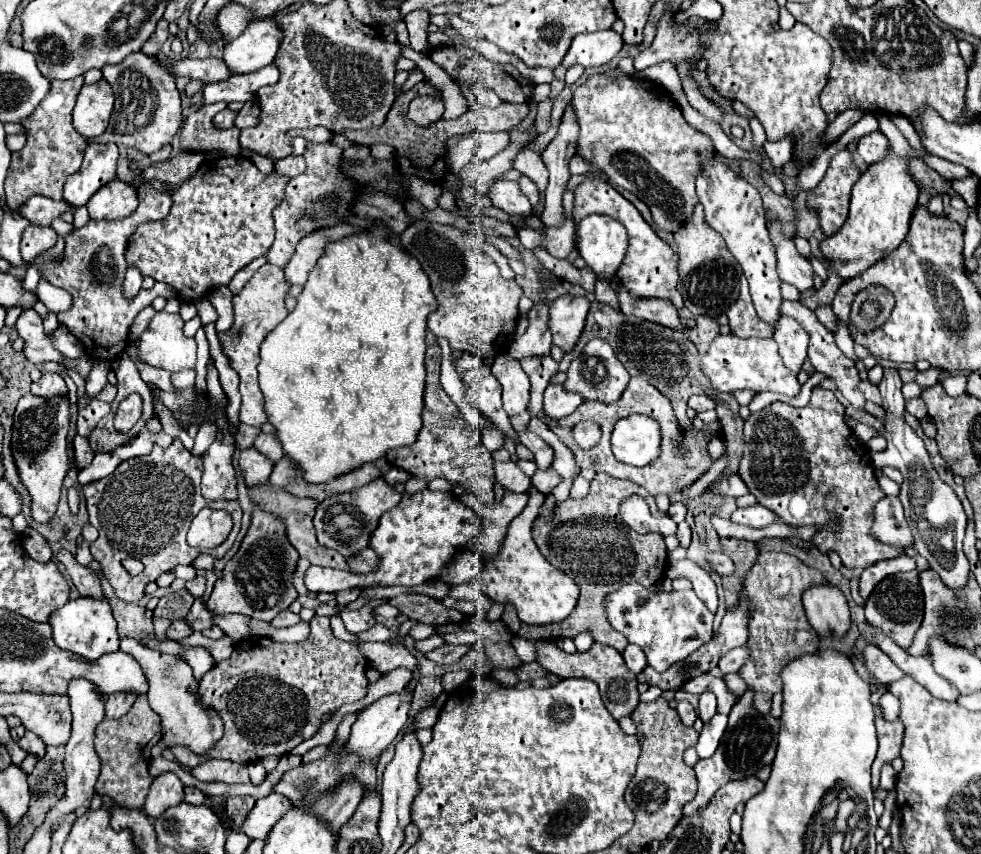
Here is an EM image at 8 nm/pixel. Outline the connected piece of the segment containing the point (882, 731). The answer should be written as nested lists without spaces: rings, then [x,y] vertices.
[[[878,706],[878,712],[876,712],[876,728],[878,728],[880,748],[878,748],[878,756],[876,756],[874,764],[872,764],[872,788],[874,790],[878,788],[882,766],[900,756],[902,738],[904,738],[904,724],[902,724],[902,720],[888,722],[884,718],[884,714],[880,712],[880,706]]]

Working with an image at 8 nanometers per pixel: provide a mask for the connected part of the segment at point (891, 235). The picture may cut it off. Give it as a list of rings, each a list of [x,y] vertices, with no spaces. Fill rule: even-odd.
[[[880,116],[880,132],[888,138],[894,150],[888,150],[876,164],[872,164],[852,188],[850,216],[844,226],[822,242],[824,256],[832,262],[844,280],[850,280],[870,268],[874,262],[888,256],[906,238],[912,212],[916,210],[920,186],[910,170],[910,160],[921,158],[901,132],[894,128],[888,116]]]

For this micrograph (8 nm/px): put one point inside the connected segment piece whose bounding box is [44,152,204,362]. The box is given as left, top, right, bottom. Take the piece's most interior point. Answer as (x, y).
(93, 272)

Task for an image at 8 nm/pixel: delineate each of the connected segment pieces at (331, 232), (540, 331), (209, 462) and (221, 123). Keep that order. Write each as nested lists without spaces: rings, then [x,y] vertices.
[[[338,224],[338,226],[332,226],[332,228],[318,228],[310,234],[306,234],[298,242],[290,262],[284,266],[286,280],[290,284],[304,284],[308,280],[308,272],[316,264],[318,256],[324,254],[324,246],[332,240],[340,240],[340,238],[354,234],[354,232],[358,232],[358,228],[348,226],[348,224]]]
[[[544,298],[540,304],[534,304],[528,312],[528,330],[524,336],[516,338],[508,346],[508,354],[516,360],[532,354],[548,354],[552,346],[552,332],[548,328],[550,320],[550,302]]]
[[[224,434],[224,446],[210,446],[204,458],[202,496],[206,500],[234,500],[236,498],[236,476],[232,468],[234,438]]]
[[[224,110],[224,112],[218,112],[216,116],[214,116],[214,126],[216,128],[232,128],[234,126],[234,120],[236,120],[236,112],[232,112],[232,110]]]

